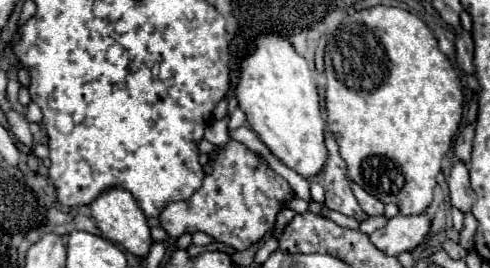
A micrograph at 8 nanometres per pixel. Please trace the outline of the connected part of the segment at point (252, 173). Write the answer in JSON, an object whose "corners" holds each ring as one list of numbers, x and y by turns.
{"corners":[[229,139,211,161,211,173,203,179,203,185,185,201,167,205,159,217,161,227,169,237,177,239,185,233,207,233,219,243,231,245,237,251,245,251,255,245,273,225,277,213,285,201,295,199,289,183,271,171,263,157,249,151,243,143]]}

